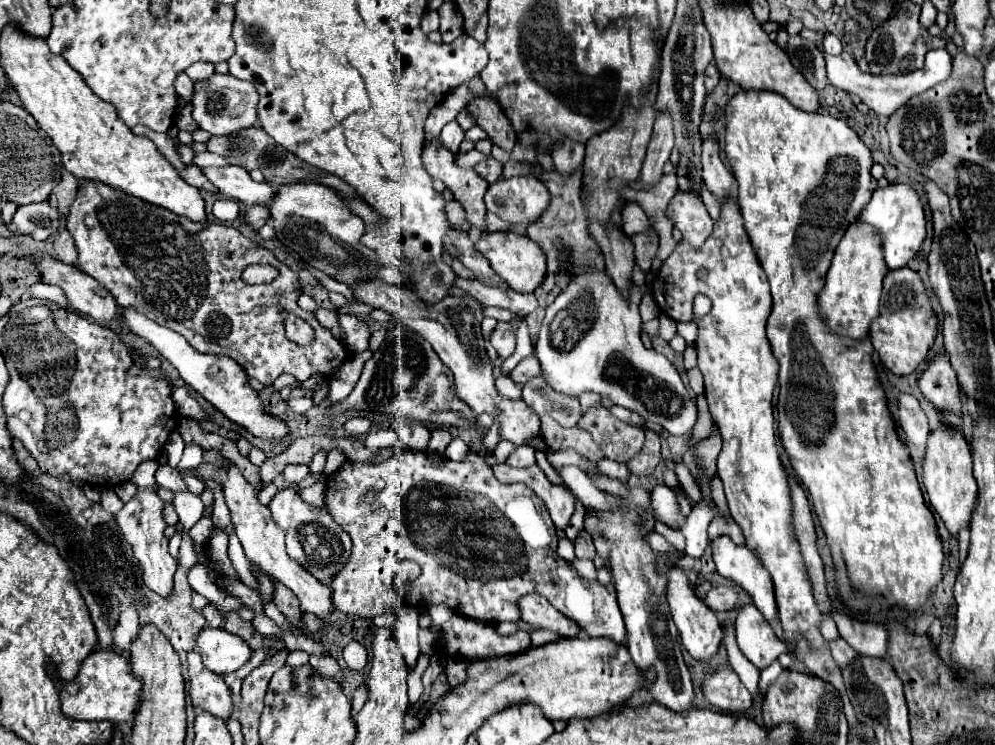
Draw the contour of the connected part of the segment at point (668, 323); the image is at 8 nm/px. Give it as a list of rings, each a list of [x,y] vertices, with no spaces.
[[[660,313],[660,337],[664,341],[672,341],[672,337],[676,335],[676,321],[672,317],[666,317],[666,313]]]

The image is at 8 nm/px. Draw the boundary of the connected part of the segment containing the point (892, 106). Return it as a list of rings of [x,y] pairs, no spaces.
[[[822,49],[822,55],[824,55],[826,67],[828,67],[828,81],[838,89],[858,95],[862,99],[862,103],[866,103],[872,111],[876,111],[882,117],[890,117],[890,113],[900,109],[902,105],[906,105],[906,101],[910,101],[910,97],[920,95],[920,93],[936,87],[938,83],[946,81],[946,77],[950,75],[950,69],[952,69],[952,57],[948,55],[946,49],[930,49],[926,55],[926,65],[908,75],[870,75],[870,73],[860,71],[860,67],[856,65],[856,61],[850,53],[840,53],[840,57],[830,57]]]

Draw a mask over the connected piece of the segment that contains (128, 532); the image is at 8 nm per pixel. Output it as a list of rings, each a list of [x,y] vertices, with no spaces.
[[[138,489],[136,497],[130,503],[126,503],[114,515],[114,519],[116,519],[118,527],[122,529],[126,541],[132,545],[134,557],[140,561],[144,583],[154,593],[166,597],[172,593],[172,579],[174,579],[174,571],[176,571],[176,561],[168,553],[168,539],[164,537],[166,523],[162,519],[162,507],[164,507],[164,503],[156,497],[154,489]]]

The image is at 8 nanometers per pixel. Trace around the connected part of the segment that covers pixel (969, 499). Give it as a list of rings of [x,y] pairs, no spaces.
[[[944,423],[928,437],[928,447],[926,447],[926,463],[924,463],[924,473],[922,481],[928,493],[928,501],[934,507],[934,511],[940,515],[944,521],[946,529],[950,535],[958,535],[964,527],[970,525],[978,489],[976,489],[976,479],[972,475],[972,455],[968,441],[964,439],[962,433],[948,429]]]

